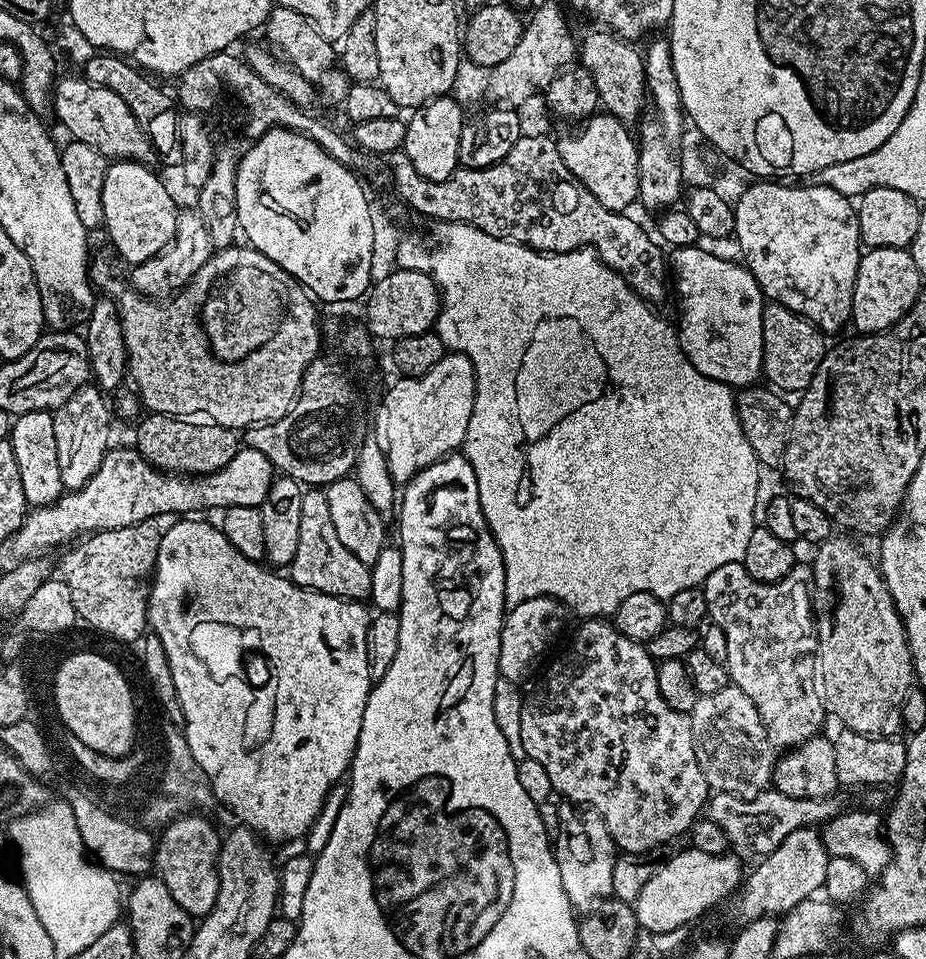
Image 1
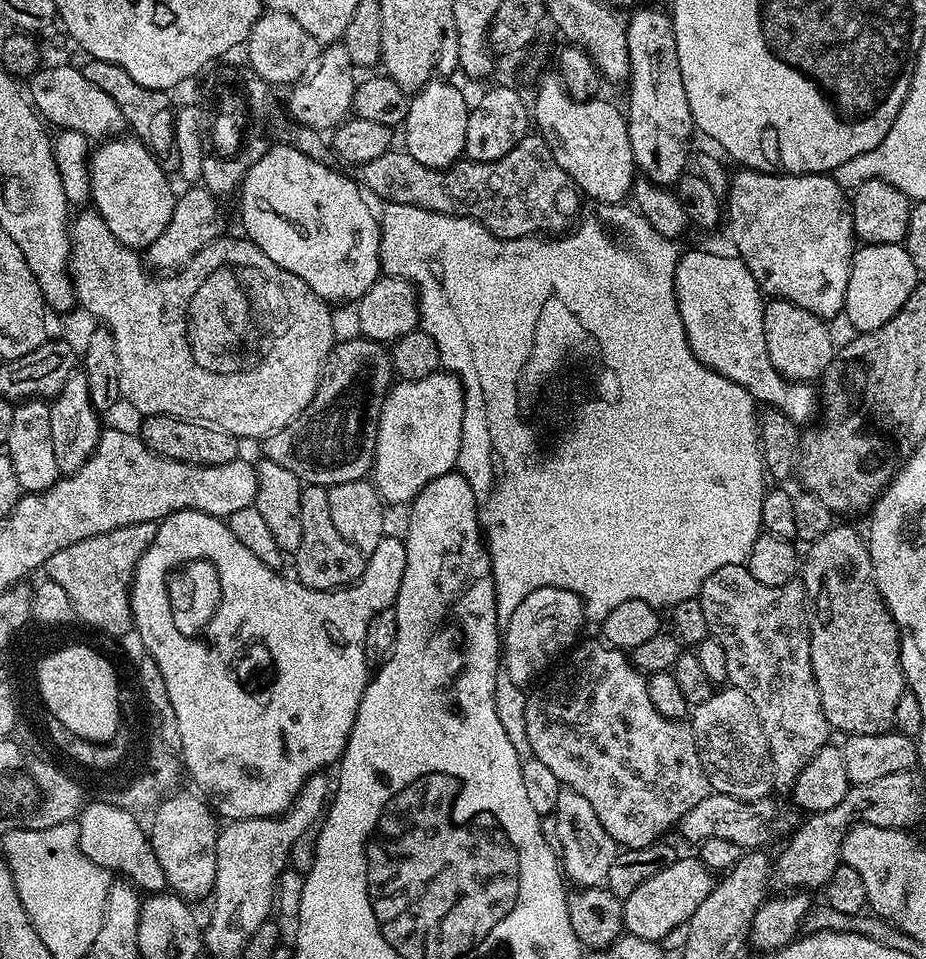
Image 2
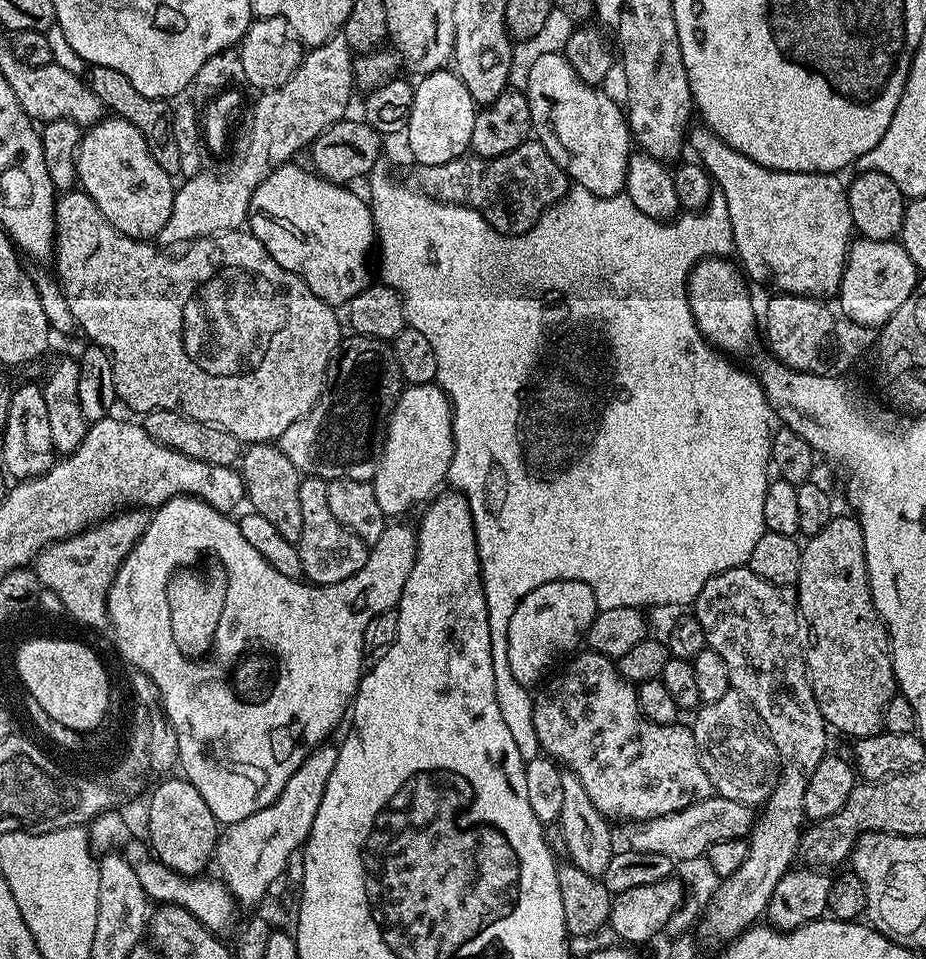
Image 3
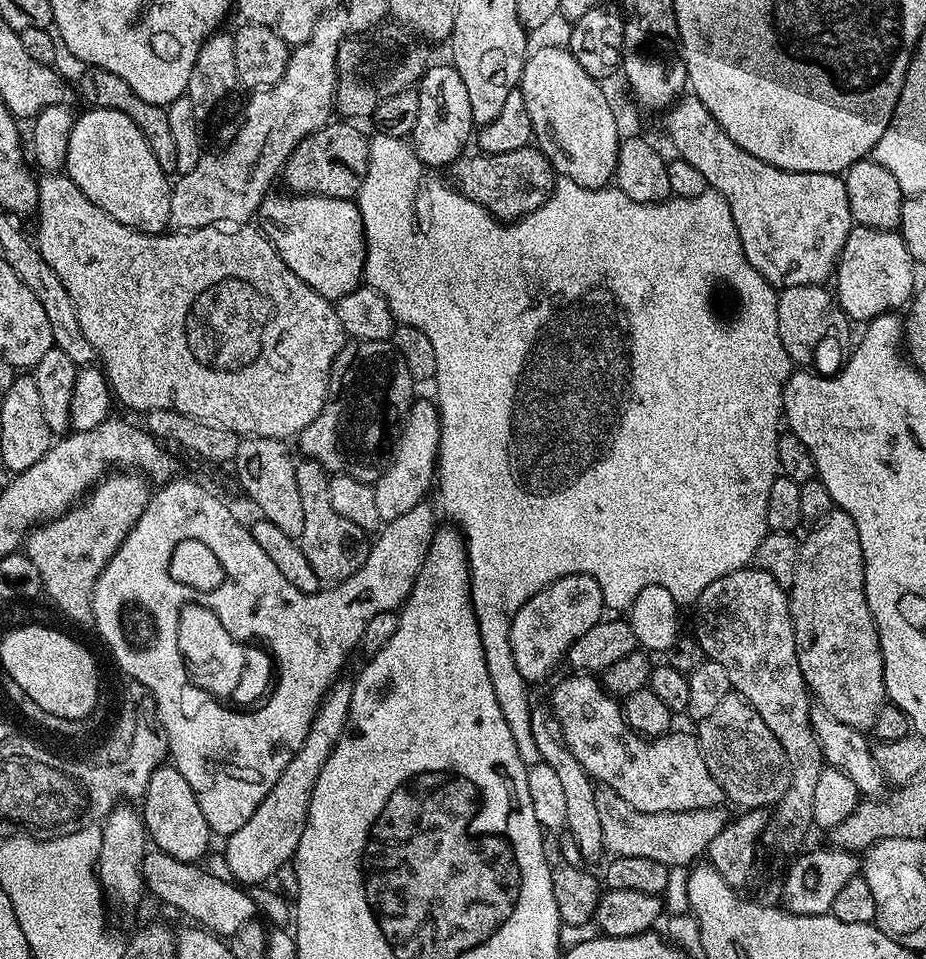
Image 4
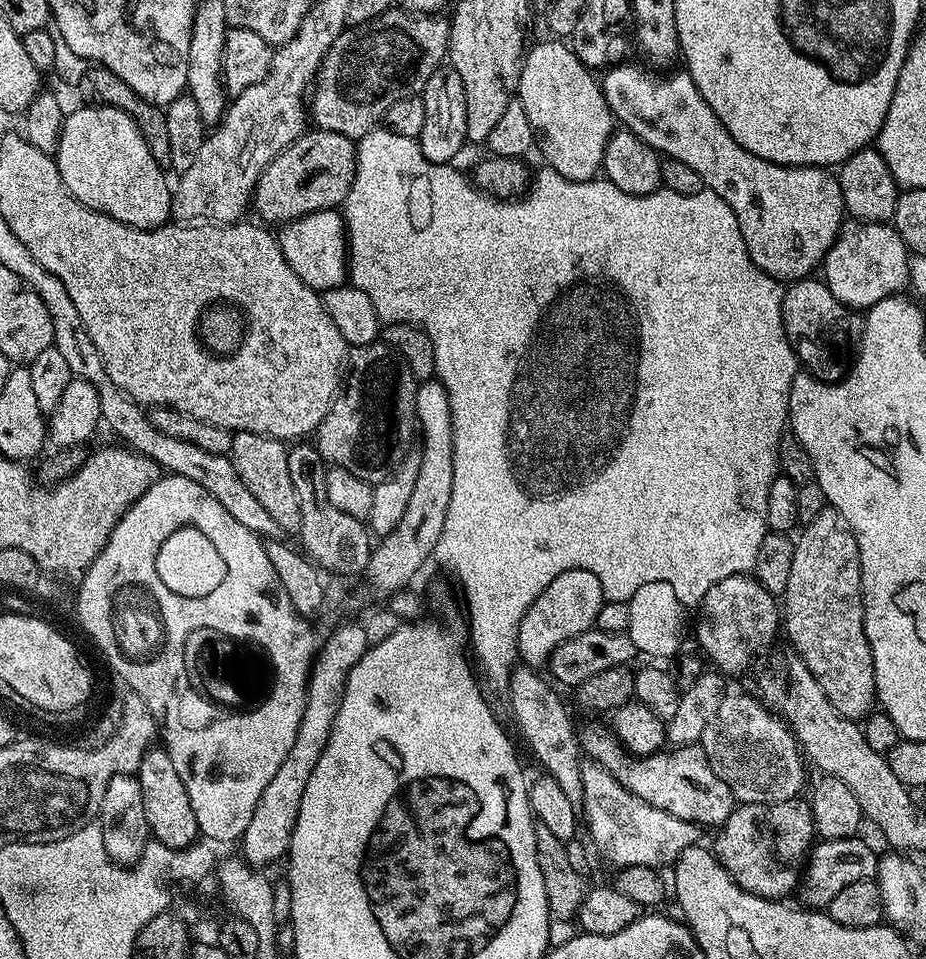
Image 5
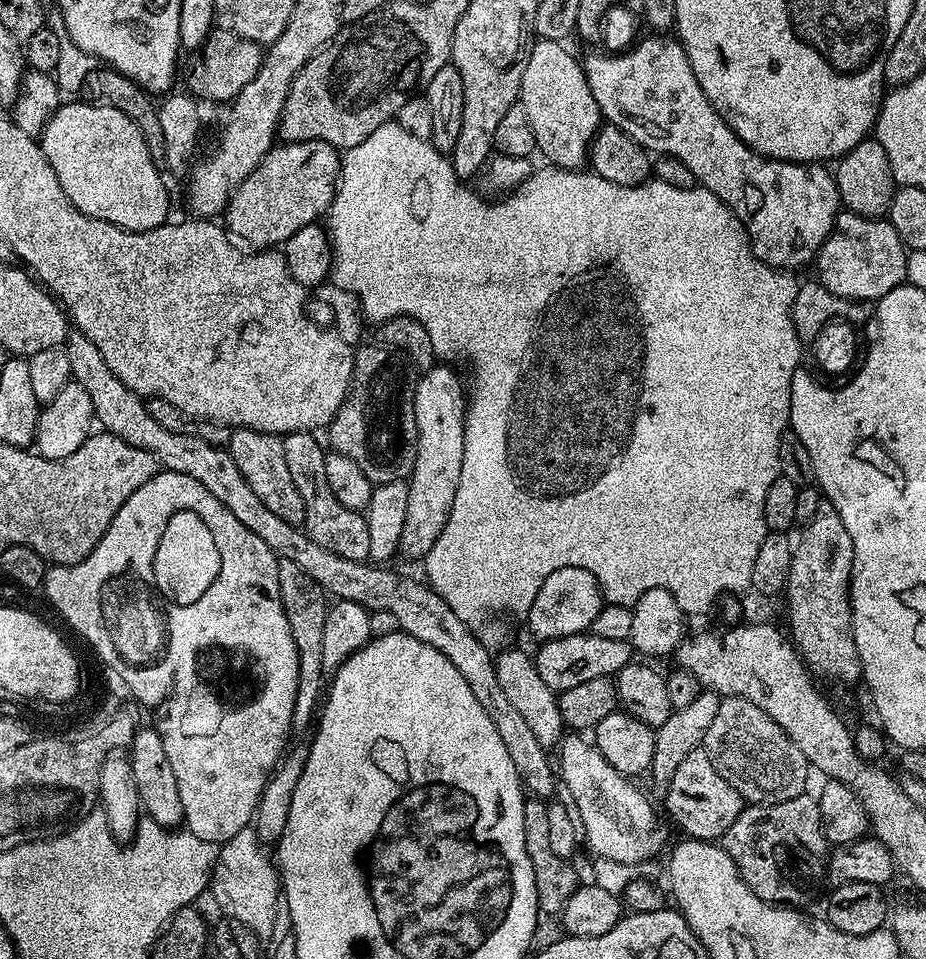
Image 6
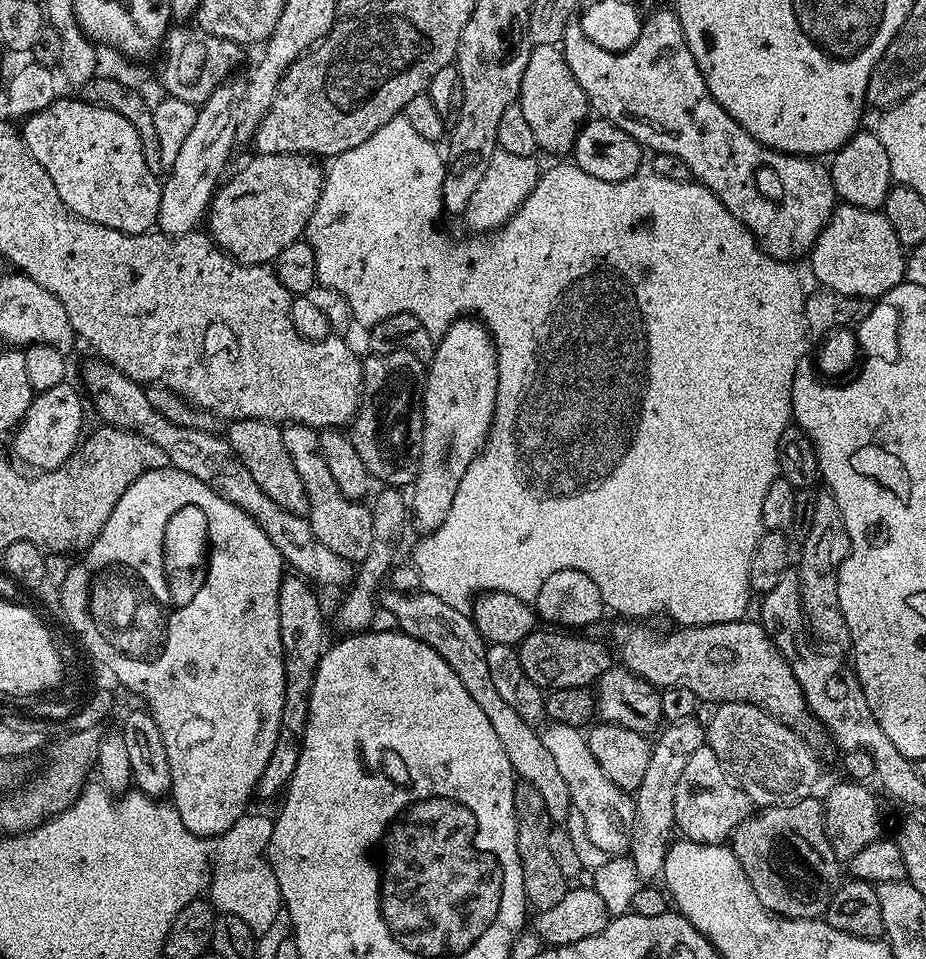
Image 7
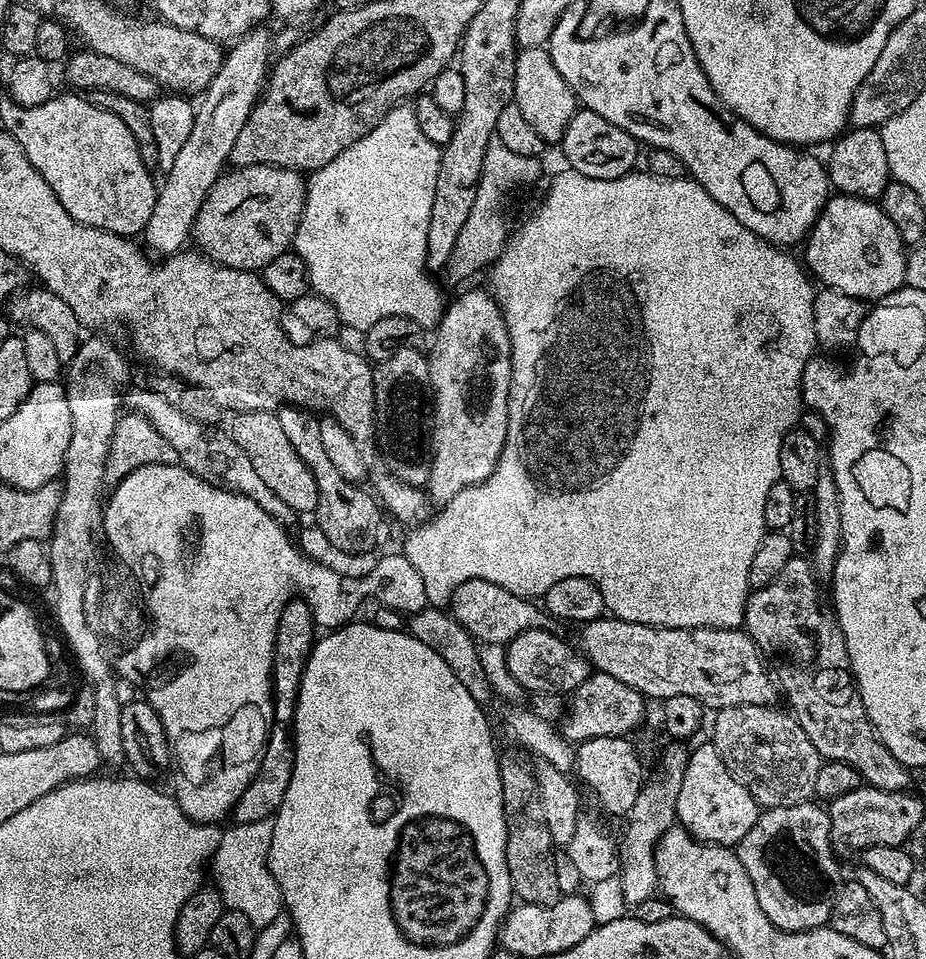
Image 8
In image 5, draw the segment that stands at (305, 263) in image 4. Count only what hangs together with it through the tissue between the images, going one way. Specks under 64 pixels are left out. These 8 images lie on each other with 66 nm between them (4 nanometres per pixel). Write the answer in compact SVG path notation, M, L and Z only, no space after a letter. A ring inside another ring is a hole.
M339 211L311 212L290 220L279 229L280 249L290 262L290 270L306 282L318 294L329 292L331 288L341 287L349 275L346 255L346 229L344 217Z

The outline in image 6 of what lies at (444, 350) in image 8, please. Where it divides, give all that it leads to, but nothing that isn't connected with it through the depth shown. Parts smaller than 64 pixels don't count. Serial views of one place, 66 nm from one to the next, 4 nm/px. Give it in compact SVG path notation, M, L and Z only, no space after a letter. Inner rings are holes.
M437 363L416 381L414 406L411 408L416 423L416 465L408 477L408 501L406 502L406 526L402 530L400 546L403 555L423 558L438 542L438 534L450 518L454 506L454 494L458 494L458 478L462 474L464 453L464 419L468 416L470 396L466 384L460 381L455 367Z

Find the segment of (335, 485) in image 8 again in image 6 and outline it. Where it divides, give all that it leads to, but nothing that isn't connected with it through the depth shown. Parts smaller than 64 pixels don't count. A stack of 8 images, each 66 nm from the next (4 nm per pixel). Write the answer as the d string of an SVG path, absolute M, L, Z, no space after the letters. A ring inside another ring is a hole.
M290 432L283 437L290 478L294 478L294 486L298 486L298 494L302 494L302 503L306 505L306 518L302 527L310 538L314 538L314 542L318 542L318 546L330 550L330 554L338 554L338 558L367 561L370 554L370 530L364 521L364 512L350 510L342 506L338 498L334 498L330 482L326 482L326 448L314 437L312 432Z

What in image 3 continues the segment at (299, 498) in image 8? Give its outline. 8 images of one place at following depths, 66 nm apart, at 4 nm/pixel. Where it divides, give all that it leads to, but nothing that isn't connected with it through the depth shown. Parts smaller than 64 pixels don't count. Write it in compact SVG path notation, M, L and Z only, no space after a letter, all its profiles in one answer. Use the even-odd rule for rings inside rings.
M272 442L249 444L243 449L238 461L238 471L244 480L246 500L251 511L267 518L286 542L299 545L302 538L302 505L298 503L298 486L302 473L296 469L294 462L282 454L279 446Z

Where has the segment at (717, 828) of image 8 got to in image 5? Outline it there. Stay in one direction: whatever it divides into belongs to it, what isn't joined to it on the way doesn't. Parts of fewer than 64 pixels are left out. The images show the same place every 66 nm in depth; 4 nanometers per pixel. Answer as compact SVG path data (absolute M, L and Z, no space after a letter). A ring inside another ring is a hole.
M600 724L590 725L585 732L583 729L578 743L589 761L602 765L630 794L642 798L642 802L650 802L650 806L658 806L658 810L666 810L666 814L674 814L697 826L719 826L736 809L736 796L730 786L710 770L710 762L699 744L682 744L652 756L633 758L620 747L611 727L604 725L603 728Z

